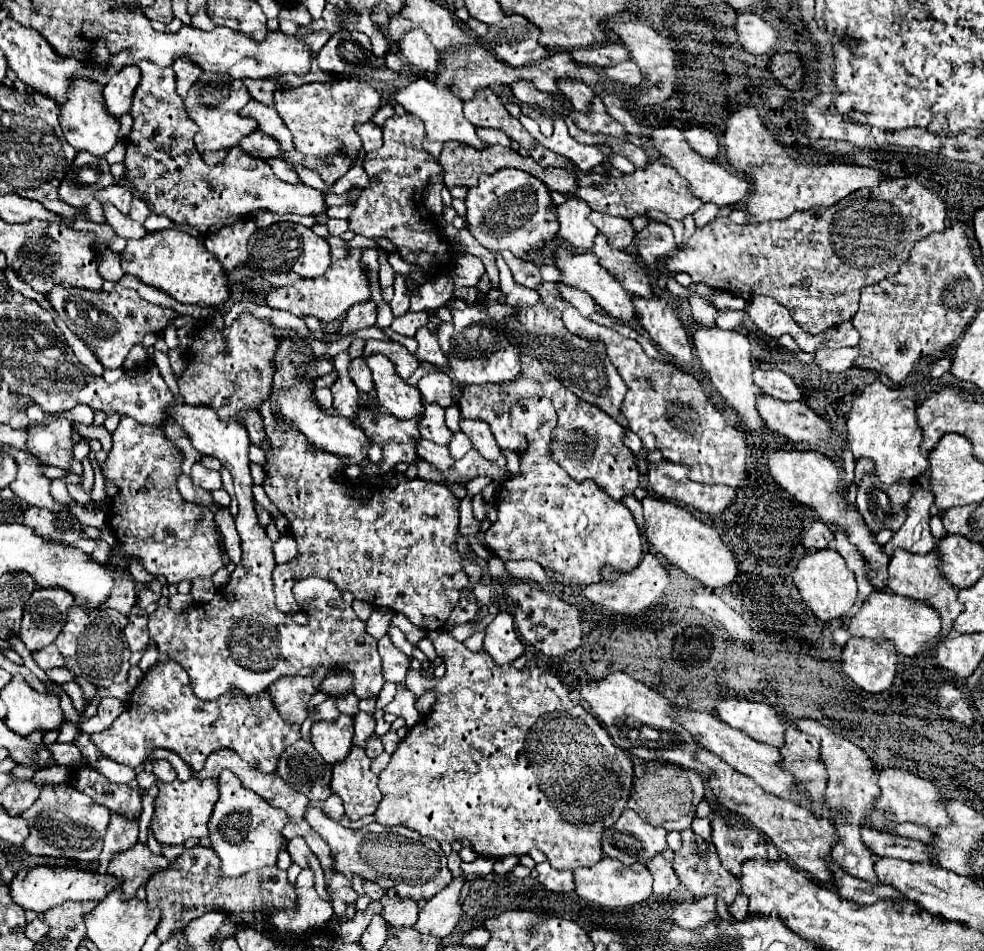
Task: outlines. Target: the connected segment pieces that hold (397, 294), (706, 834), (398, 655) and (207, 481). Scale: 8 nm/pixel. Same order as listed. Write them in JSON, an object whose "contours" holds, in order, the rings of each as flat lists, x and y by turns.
{"contours":[[[396,273,396,281,394,281,394,297,390,301,392,313,394,317,400,317,408,311,408,285,406,285,406,275]],[[694,817,694,823,692,823,692,829,694,833,698,833,702,839,710,841,710,819,708,817]],[[384,635,380,641,378,641,378,651,382,655,382,671,384,671,384,679,386,681,396,681,396,683,402,683,406,673,408,673,408,667,412,663,412,657,402,653,398,647,392,645,390,637]],[[194,463,194,467,192,467,192,483,194,483,196,487,206,489,206,491,222,489,220,471,210,471,210,469,202,467,200,463]]]}

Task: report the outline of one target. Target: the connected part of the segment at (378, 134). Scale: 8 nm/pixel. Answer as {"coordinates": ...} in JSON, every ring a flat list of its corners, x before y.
{"coordinates":[[372,121,358,125,356,133,358,133,360,139,362,139,364,151,372,151,372,149,378,149,378,147,382,145,382,129,380,129,378,125,374,125]]}

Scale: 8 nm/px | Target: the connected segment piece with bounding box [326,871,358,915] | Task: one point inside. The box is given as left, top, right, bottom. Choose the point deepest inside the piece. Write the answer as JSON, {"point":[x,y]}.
{"point":[338,887]}

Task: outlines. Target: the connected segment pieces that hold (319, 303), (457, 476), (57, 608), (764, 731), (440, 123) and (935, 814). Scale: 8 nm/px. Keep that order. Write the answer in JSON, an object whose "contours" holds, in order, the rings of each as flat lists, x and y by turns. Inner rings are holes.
{"contours":[[[350,251,346,259,332,263,328,267,326,275,322,275,322,277,296,279,296,283,292,283,292,285,268,289,266,291,266,305,274,307,274,309,288,311,288,313,292,313,296,317,312,315,312,317,316,317,318,321,324,321,324,323,330,323,332,319,344,317,352,303,370,299,368,279,366,279,366,273,360,269,358,259,360,259,360,253,358,251]],[[472,449,472,451,466,453,466,457,456,461,454,471,448,473,446,479,450,483,464,485,464,481,470,481,474,477,484,475,490,476,493,481,504,482,508,478,509,473,506,467,500,468,486,459,482,459,482,455,476,449],[504,477,505,479,503,479]],[[36,589,30,595,30,601,24,609,20,639,28,647,28,651,38,651,50,645,64,621,66,611,74,605,74,597,66,589]],[[722,699,716,705,716,715,730,727,736,727,750,735,754,741,768,743,772,747,784,745,786,721,766,703,754,703,746,699]],[[424,77,412,81,408,87,400,89,392,101,400,103,408,113,420,117,426,125,426,137,428,141,458,141,458,143,466,143,474,149,486,149,488,143,484,143,478,135,476,135,476,127,464,117,462,109,464,109,464,101,450,89,450,87,440,87,434,81,428,81]],[[878,769,880,771,880,797,874,803,876,809,882,809,886,813,886,817,890,817,890,821,896,823,916,823,928,829,936,829,936,827,950,827,952,819,946,813,946,799,944,795,938,791,936,785,932,785,930,781,910,773,910,771,902,771,902,769]]]}

